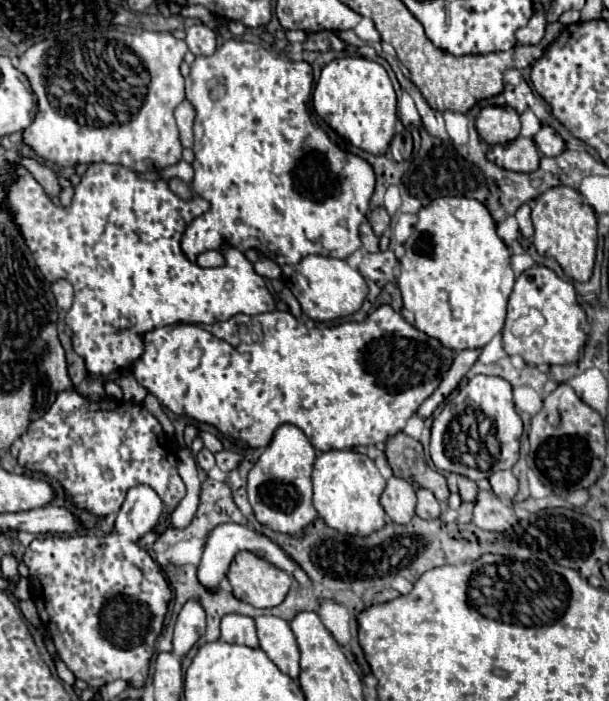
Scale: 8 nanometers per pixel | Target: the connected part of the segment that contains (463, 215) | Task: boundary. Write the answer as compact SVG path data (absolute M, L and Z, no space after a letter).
M440 197L418 211L418 223L412 237L404 243L404 257L400 259L400 277L396 279L404 309L414 313L414 327L428 337L438 339L452 351L480 349L490 343L504 327L506 303L514 287L514 273L510 267L510 251L496 233L496 223L488 209L468 197Z

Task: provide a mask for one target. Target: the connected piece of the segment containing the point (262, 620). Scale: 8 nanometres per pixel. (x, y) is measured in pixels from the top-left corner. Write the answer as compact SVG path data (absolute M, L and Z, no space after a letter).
M264 615L256 617L256 629L260 639L260 649L270 657L270 661L288 677L298 679L300 651L290 625L280 617Z

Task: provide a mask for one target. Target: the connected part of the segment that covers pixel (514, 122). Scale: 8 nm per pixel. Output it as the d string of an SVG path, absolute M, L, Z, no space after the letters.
M484 107L476 117L476 129L488 145L504 145L520 135L520 117L512 107Z

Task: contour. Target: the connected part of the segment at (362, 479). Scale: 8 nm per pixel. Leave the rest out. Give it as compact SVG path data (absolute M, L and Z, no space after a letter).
M350 449L320 453L314 463L312 483L314 509L328 527L346 535L368 537L386 525L388 517L380 505L380 495L386 489L386 479L380 475L374 461L366 455Z

